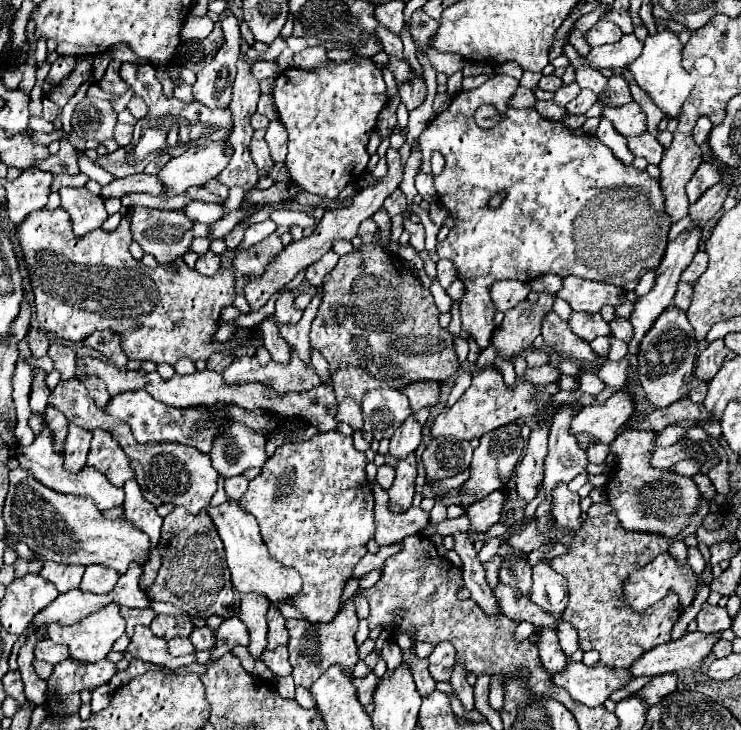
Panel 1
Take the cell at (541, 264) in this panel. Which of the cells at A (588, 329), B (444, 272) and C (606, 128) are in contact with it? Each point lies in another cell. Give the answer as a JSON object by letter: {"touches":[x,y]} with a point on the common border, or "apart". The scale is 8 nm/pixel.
{"A":"apart","B":{"touches":[453,264]},"C":{"touches":[611,151]}}

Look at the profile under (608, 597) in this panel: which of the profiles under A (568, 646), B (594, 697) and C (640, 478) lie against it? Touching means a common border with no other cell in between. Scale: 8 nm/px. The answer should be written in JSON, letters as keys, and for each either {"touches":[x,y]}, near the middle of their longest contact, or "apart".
{"A":{"touches":[573,628]},"B":{"touches":[612,667]},"C":{"touches":[639,531]}}

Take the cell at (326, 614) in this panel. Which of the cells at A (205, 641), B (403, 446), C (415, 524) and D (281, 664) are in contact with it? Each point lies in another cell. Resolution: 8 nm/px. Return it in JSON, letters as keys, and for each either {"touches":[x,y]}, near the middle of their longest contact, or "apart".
{"A":"apart","B":"apart","C":{"touches":[372,509]},"D":"apart"}

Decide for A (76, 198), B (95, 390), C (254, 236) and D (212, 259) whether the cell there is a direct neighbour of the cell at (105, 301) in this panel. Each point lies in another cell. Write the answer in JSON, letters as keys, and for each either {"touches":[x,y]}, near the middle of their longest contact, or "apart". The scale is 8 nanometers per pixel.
{"A":{"touches":[72,226]},"B":"apart","C":{"touches":[256,242]},"D":{"touches":[206,274]}}

